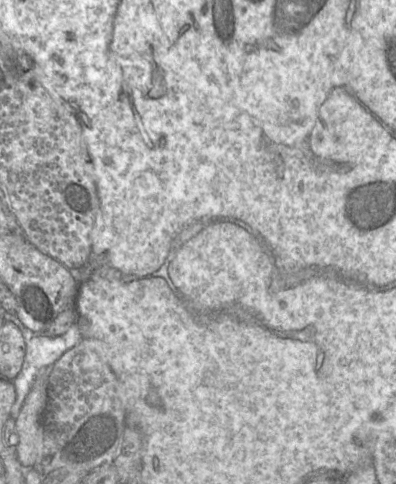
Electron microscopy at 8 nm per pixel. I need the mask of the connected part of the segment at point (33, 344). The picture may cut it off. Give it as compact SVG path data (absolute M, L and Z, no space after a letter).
M76 323L58 335L34 335L26 340L26 351L21 371L11 382L16 398L10 418L16 419L39 374L44 372L69 349L82 340Z

